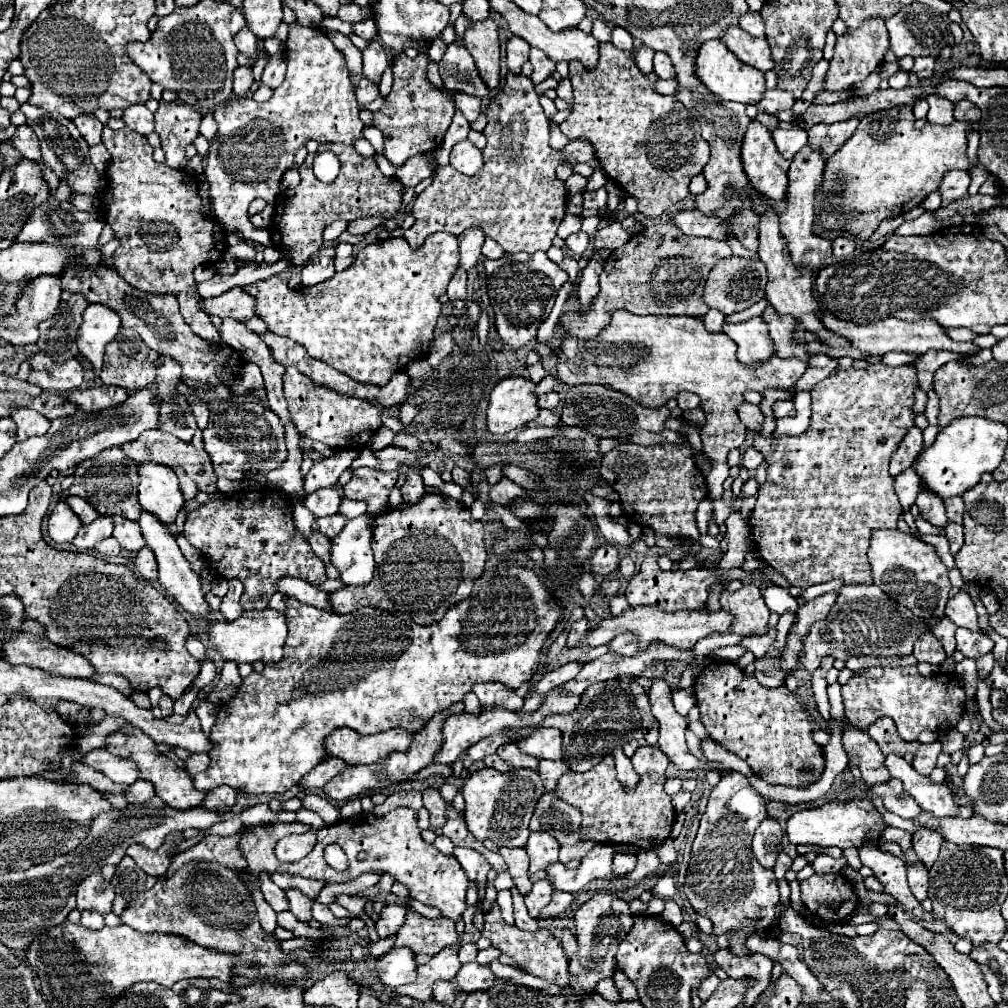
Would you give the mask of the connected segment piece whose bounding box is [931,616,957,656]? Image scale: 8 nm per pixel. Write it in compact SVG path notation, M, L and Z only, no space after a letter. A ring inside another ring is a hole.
M943 616L943 618L939 618L939 622L931 628L931 632L935 634L935 638L943 644L943 648L945 648L945 652L951 656L951 652L955 652L955 624L947 618L947 616Z

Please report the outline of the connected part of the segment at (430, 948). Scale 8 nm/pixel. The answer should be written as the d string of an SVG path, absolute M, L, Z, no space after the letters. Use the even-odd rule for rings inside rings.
M409 910L405 924L398 931L394 947L409 946L415 952L418 966L425 965L443 946L455 944L459 938L455 922L445 918L425 918L415 910Z

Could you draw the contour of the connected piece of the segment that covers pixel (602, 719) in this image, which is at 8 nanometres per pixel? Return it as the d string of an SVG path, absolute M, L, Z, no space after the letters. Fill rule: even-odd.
M625 678L611 680L611 684L591 684L583 696L579 706L571 714L553 714L543 720L545 728L559 728L563 732L563 760L575 772L591 770L603 756L613 754L619 746L629 740L643 738L641 732L641 716L635 706L631 688L627 688Z

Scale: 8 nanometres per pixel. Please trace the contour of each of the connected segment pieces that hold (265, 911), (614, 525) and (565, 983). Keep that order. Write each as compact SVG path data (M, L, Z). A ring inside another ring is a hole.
M259 886L255 888L255 894L253 894L253 900L255 900L255 906L257 906L257 916L259 916L259 922L261 922L261 928L265 934L273 934L273 930L277 928L277 914L275 910L265 902L265 898L261 896L259 892Z
M605 514L605 516L599 516L597 518L597 526L599 526L599 532L601 536L609 542L609 544L615 544L615 546L633 546L633 538L627 530L627 526L623 526L621 522L617 522L611 514Z
M497 902L491 904L491 910L485 912L485 922L483 922L483 930L481 934L485 938L491 940L491 946L497 948L501 954L509 956L515 960L515 964L533 974L533 976L539 976L543 980L551 980L551 982L557 982L563 990L569 990L569 972L567 972L567 956L561 948L561 942L549 932L549 930L543 930L539 928L537 932L525 932L525 930L519 930L515 924L507 924L503 918L501 918L501 908Z

